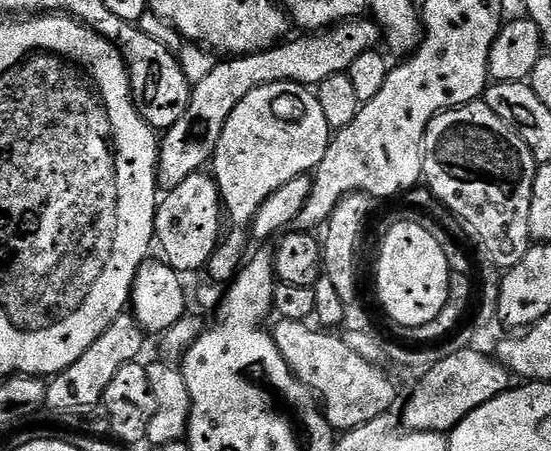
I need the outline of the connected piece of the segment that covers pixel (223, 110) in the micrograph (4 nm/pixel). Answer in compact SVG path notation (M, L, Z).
M351 19L343 21L325 31L310 31L305 35L298 35L295 41L283 40L281 43L265 49L262 53L247 53L234 55L229 59L217 62L215 68L204 76L200 82L192 85L190 90L190 106L188 111L172 128L161 134L158 147L158 183L163 190L169 191L180 187L188 175L203 172L211 164L216 147L220 143L220 135L224 131L224 123L228 123L228 115L252 90L261 85L271 85L281 81L291 81L297 85L316 87L324 83L332 75L340 75L350 70L352 63L360 59L370 49L378 49L380 45L380 30L378 22L373 19Z

